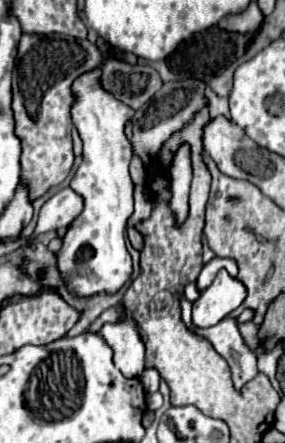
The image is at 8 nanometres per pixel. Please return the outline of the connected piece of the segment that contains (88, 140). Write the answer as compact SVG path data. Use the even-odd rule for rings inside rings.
M82 74L82 78L78 78L74 82L74 94L76 94L76 102L72 106L72 120L84 142L84 160L78 166L78 170L70 182L70 188L76 190L78 194L82 194L84 210L68 226L64 244L62 244L60 252L56 254L58 270L66 282L66 288L74 296L86 298L86 296L94 296L94 294L116 294L132 276L132 256L126 248L126 224L134 212L134 198L132 198L134 184L132 184L130 172L128 172L132 150L130 150L130 142L124 134L124 128L130 122L130 118L134 116L134 110L128 108L126 104L118 102L106 90L102 90L102 86L98 86L98 74Z

